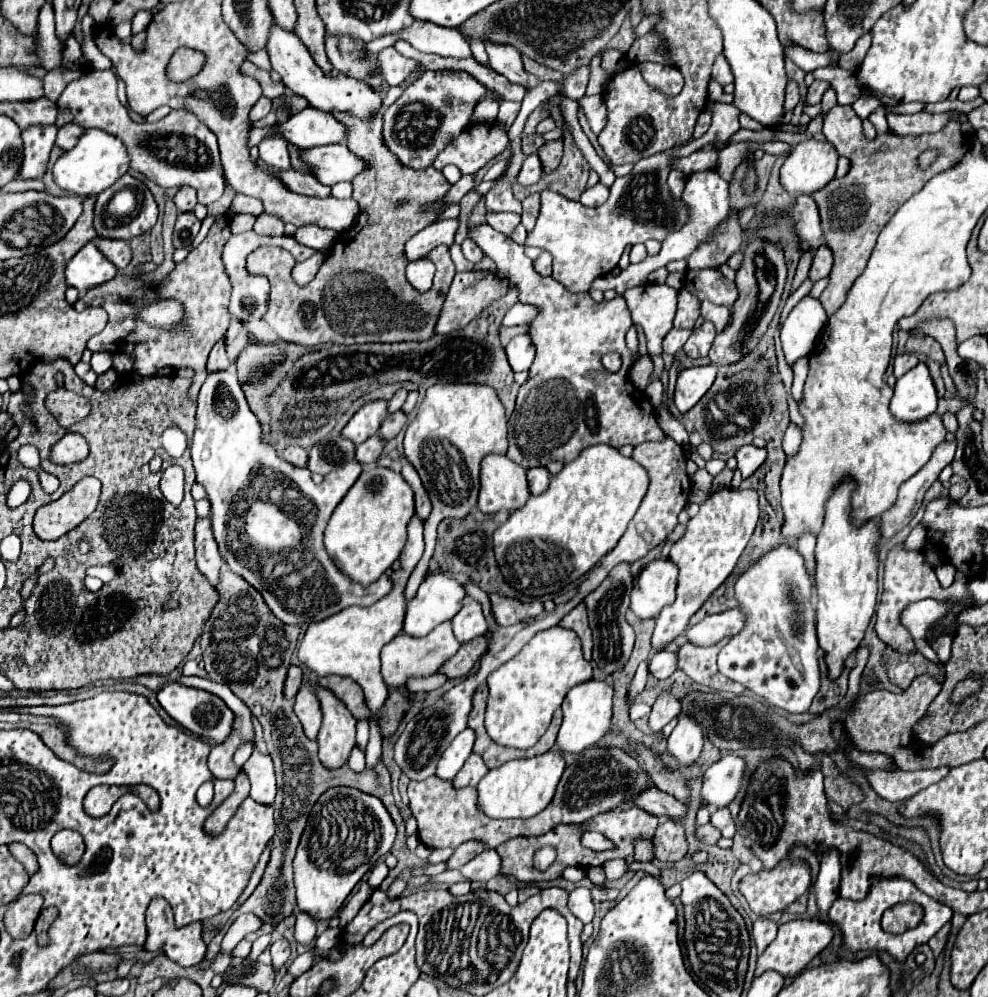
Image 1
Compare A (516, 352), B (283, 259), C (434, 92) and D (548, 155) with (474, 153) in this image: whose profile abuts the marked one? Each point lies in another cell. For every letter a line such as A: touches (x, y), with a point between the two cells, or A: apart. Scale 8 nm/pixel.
A: apart
B: touches (435, 167)
C: touches (448, 143)
D: apart

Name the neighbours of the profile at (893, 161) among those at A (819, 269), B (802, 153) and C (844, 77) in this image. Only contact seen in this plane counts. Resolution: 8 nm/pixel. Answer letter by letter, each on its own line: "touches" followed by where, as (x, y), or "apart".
A: touches (832, 255)
B: touches (824, 188)
C: touches (844, 105)

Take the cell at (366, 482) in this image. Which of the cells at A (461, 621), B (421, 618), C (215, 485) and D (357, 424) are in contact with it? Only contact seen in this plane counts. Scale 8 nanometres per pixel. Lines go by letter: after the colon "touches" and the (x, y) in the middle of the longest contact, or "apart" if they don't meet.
A: apart
B: apart
C: touches (328, 553)
D: apart

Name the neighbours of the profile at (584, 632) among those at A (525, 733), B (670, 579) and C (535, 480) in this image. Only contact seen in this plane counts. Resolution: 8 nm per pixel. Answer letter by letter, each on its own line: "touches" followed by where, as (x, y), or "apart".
A: touches (578, 639)
B: apart
C: apart

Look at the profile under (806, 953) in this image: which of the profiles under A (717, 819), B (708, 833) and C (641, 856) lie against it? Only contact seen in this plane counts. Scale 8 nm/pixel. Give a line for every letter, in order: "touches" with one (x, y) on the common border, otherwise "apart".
A: apart
B: apart
C: apart

